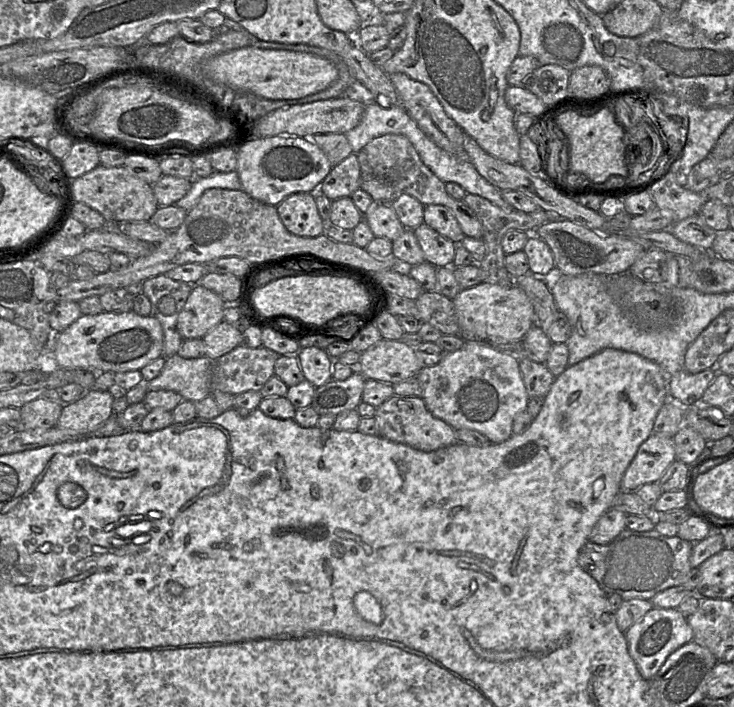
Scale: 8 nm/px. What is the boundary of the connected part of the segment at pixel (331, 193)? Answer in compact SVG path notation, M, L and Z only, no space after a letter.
M352 153L337 165L333 165L330 173L319 185L319 190L334 201L342 197L350 197L360 188L361 181L362 173L357 154Z

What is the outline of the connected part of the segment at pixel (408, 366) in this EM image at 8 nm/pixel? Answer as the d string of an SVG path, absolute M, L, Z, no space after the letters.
M381 339L361 353L357 370L366 378L394 385L416 377L423 368L413 348L402 340Z

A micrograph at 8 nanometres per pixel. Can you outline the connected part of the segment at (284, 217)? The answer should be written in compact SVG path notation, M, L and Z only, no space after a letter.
M312 193L291 194L276 209L285 228L294 235L316 237L326 232L326 223L318 213Z

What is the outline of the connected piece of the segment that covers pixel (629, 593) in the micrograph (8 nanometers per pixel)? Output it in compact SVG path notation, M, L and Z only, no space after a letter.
M624 529L617 537L605 545L588 541L578 555L579 565L593 577L599 587L607 594L619 594L623 600L640 598L650 600L665 589L684 585L692 569L690 557L695 543L679 536L664 536L657 530L633 531Z

